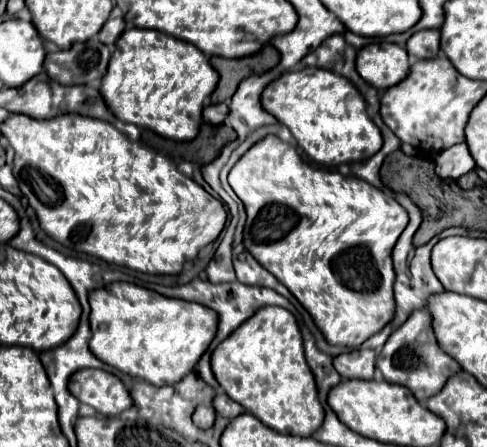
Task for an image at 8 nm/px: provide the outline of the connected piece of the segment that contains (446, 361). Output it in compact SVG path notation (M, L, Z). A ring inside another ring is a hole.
M424 309L414 311L408 317L408 321L388 337L388 341L384 343L384 347L376 357L376 369L382 373L384 381L408 387L410 393L416 397L416 401L420 401L422 405L426 403L428 397L436 395L442 389L444 381L450 375L460 371L458 363L436 345L436 339L428 321L428 311Z

